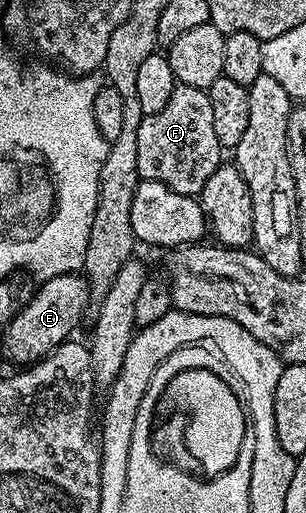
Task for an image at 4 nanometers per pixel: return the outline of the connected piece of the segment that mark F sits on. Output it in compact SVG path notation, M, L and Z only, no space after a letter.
M177 85L162 112L144 115L138 124L138 172L141 179L158 181L176 193L196 196L222 164L222 147L214 132L210 96L202 88Z

